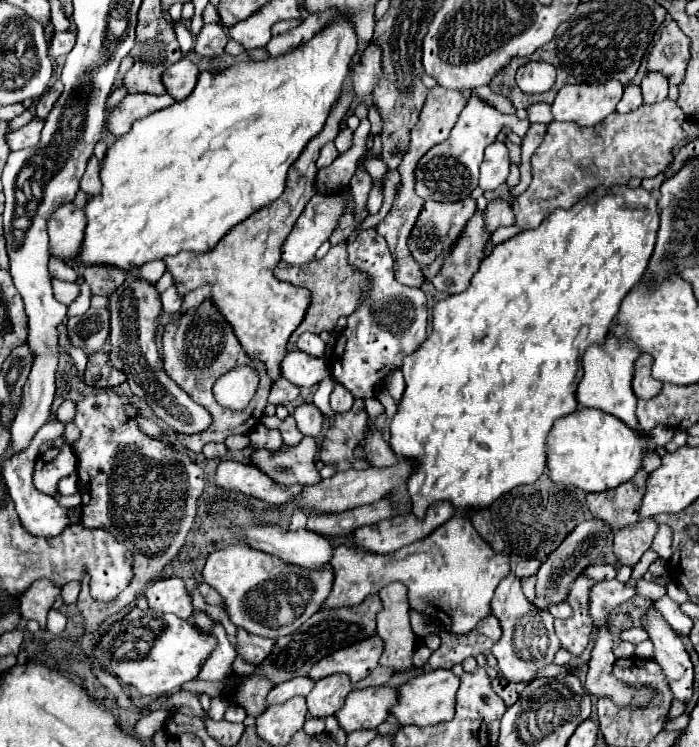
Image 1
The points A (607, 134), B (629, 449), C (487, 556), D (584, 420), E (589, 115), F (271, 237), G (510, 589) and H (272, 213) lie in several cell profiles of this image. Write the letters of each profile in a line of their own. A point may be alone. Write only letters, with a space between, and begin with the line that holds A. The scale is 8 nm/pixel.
A
B D
C
E
F H
G

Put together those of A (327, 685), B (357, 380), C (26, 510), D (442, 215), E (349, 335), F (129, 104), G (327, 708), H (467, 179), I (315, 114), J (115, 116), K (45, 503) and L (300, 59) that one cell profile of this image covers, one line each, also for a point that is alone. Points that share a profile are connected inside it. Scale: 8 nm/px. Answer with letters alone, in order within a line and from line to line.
A G
B E
C K
D
F J
H
I L

